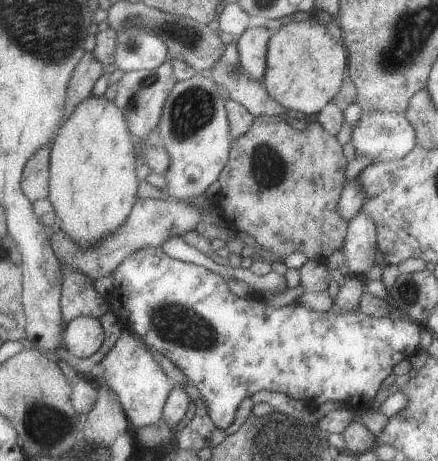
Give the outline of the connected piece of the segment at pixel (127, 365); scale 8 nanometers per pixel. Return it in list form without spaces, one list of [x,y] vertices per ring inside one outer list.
[[[122,327],[114,345],[94,368],[97,383],[109,387],[119,400],[125,417],[132,426],[145,427],[161,418],[163,406],[173,385],[154,360],[145,342],[127,327]]]

